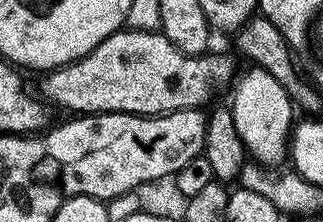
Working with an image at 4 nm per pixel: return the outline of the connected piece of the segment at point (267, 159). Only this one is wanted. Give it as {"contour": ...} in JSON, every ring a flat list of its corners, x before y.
{"contour":[[258,68,250,69,244,74,242,71,233,86,235,95,232,96,231,102,229,101,233,124,237,124,237,132,241,136,243,146,254,161,263,166,279,168,282,167,282,162,286,163,289,158,289,139,293,129,293,117,291,118,293,103,290,96,285,92,285,88,281,84,277,84,277,80,273,80,273,76,269,76,269,72]]}

